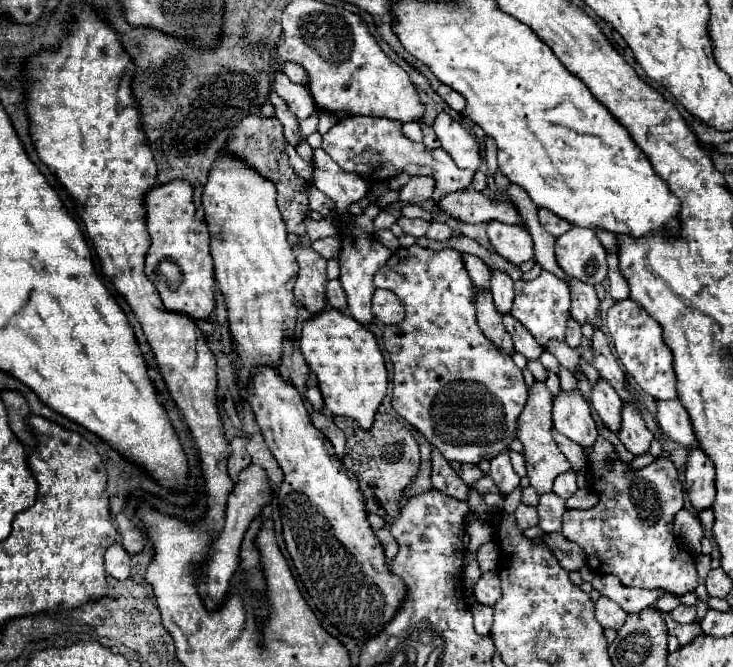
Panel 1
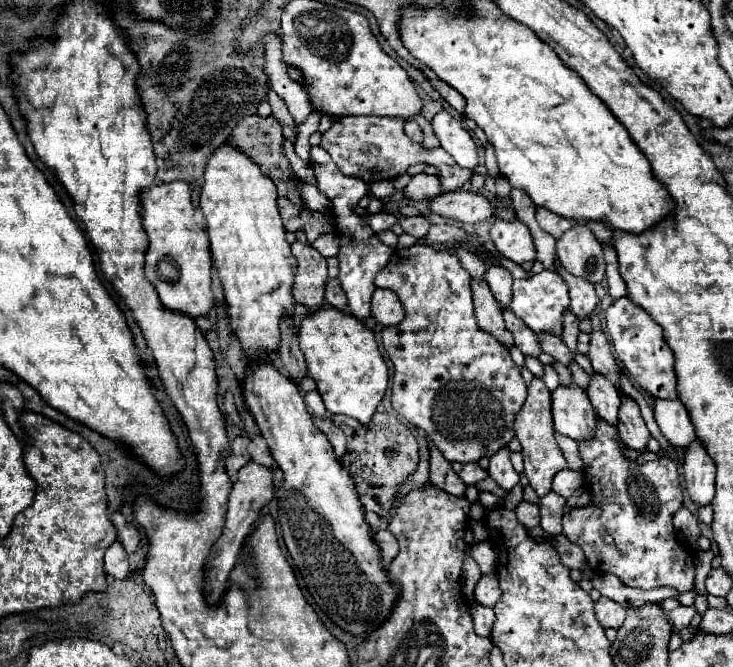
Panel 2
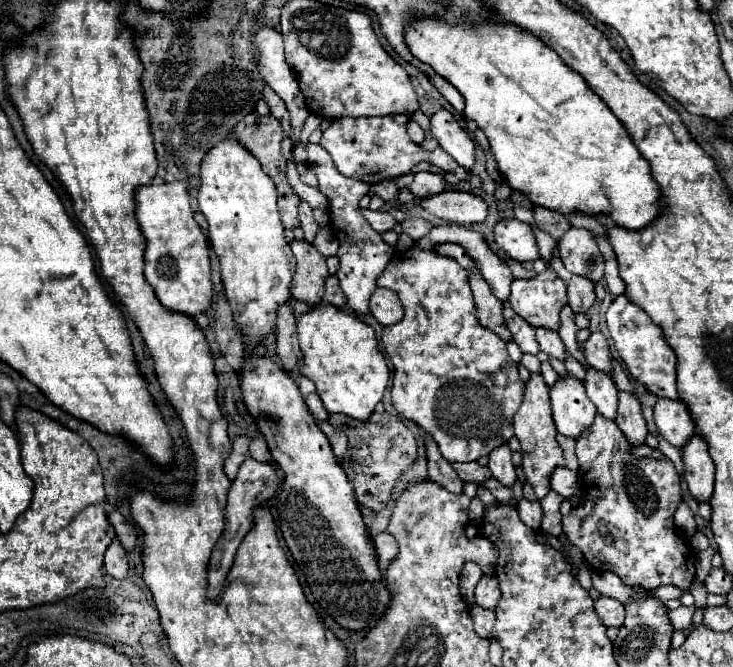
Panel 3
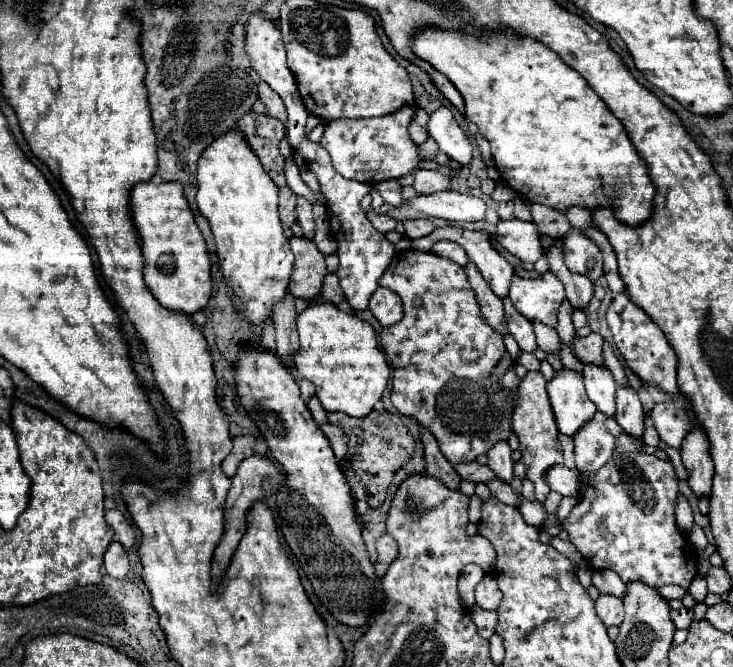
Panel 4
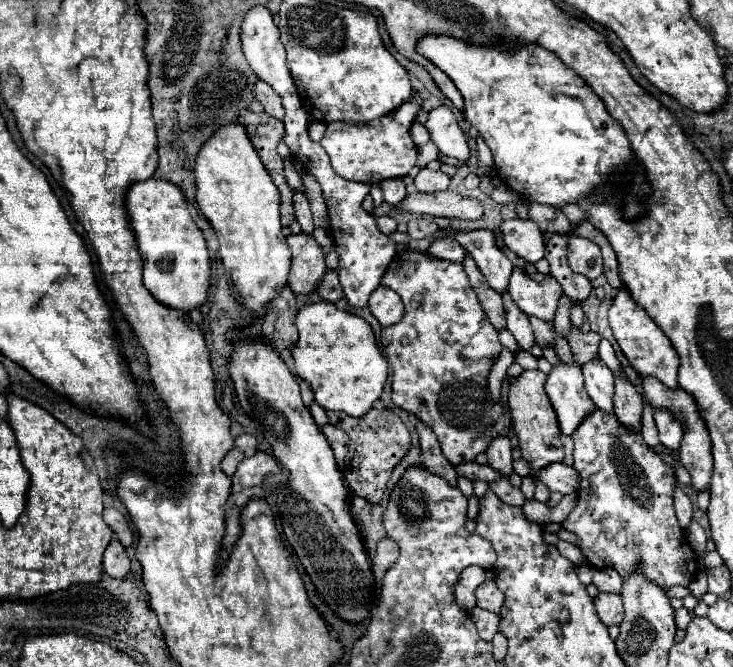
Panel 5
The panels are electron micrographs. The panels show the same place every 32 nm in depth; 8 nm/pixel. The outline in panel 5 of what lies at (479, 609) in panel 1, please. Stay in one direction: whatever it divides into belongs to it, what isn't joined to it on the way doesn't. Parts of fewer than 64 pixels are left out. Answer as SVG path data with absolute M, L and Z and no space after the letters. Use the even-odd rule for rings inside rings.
M474 608L470 612L470 618L474 620L476 628L478 628L478 634L482 640L490 642L492 636L498 632L498 622L500 622L500 616L494 614L494 612L488 612L488 610L482 610L482 608Z

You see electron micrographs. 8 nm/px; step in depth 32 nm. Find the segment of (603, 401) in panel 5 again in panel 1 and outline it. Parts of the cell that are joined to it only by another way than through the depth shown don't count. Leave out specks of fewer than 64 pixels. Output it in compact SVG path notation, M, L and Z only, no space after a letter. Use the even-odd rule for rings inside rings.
M600 380L594 388L592 388L592 404L596 408L596 412L600 414L604 426L618 434L620 432L620 412L622 412L622 402L620 402L620 396L614 392L614 388L606 382L606 380Z

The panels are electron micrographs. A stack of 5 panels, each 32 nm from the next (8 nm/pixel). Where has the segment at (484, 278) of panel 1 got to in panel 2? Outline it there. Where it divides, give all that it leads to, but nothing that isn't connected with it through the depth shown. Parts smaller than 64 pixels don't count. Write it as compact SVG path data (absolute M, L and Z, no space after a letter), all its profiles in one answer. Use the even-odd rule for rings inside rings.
M454 248L454 252L458 254L462 266L470 272L472 278L476 278L478 282L484 282L484 280L486 280L486 278L484 278L484 274L486 274L486 266L484 266L484 262L482 262L478 256L474 256L474 254L470 254L470 252L462 250L462 248Z

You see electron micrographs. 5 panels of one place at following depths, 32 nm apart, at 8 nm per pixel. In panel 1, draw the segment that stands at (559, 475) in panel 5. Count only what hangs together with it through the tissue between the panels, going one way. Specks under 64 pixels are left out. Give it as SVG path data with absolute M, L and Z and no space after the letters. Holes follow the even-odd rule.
M574 472L560 474L560 476L554 480L554 492L556 492L560 498L564 498L564 500L568 500L576 490L578 490L578 486L576 486L576 474L574 474Z

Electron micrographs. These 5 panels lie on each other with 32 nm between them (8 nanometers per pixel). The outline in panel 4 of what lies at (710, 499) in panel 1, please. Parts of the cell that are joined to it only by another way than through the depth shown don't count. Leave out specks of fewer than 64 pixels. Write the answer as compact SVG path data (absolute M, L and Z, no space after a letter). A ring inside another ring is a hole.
M692 418L692 432L686 436L680 452L682 452L682 462L688 472L688 486L692 492L702 498L710 496L712 490L712 476L714 476L714 462L710 458L710 444L708 438L704 438L704 432L700 430L696 418Z

